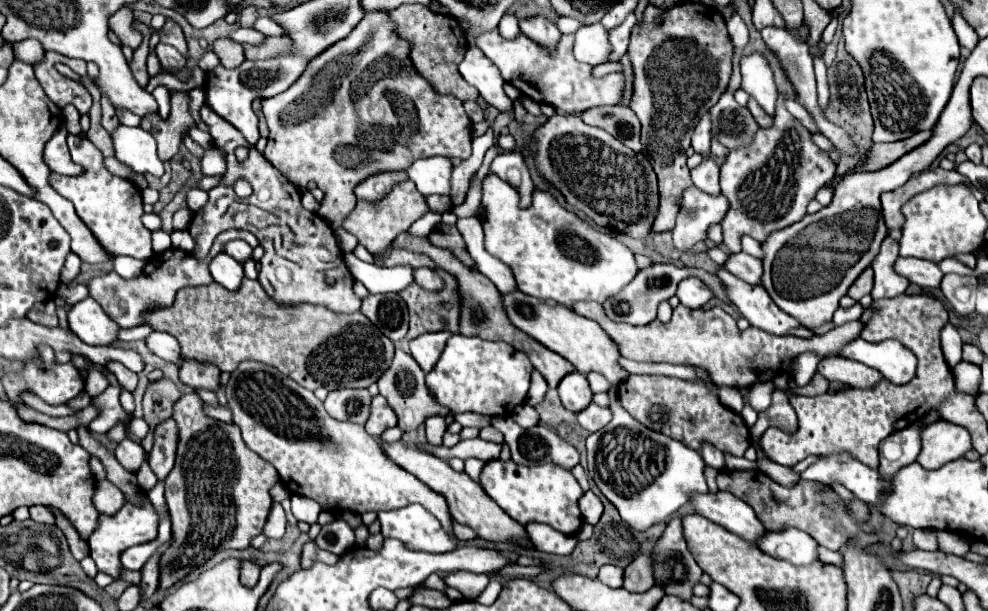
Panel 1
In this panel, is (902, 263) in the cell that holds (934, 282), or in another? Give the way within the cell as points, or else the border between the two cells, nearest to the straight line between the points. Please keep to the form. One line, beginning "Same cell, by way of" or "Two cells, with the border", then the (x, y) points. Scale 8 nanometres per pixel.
Same cell, by way of (920, 267)

